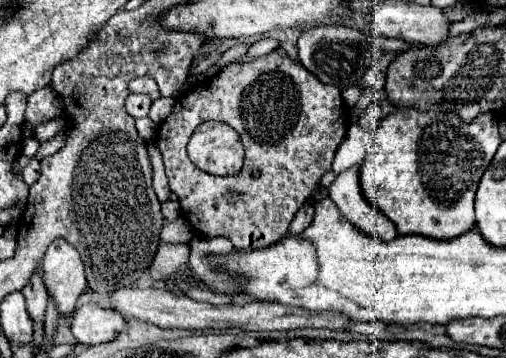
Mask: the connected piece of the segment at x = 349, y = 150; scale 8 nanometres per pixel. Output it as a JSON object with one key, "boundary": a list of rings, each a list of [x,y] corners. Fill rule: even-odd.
{"boundary":[[[352,124],[348,128],[346,138],[342,140],[342,144],[336,150],[334,162],[332,162],[332,172],[344,172],[346,168],[358,164],[364,160],[364,144],[362,144],[362,132],[358,124]]]}

